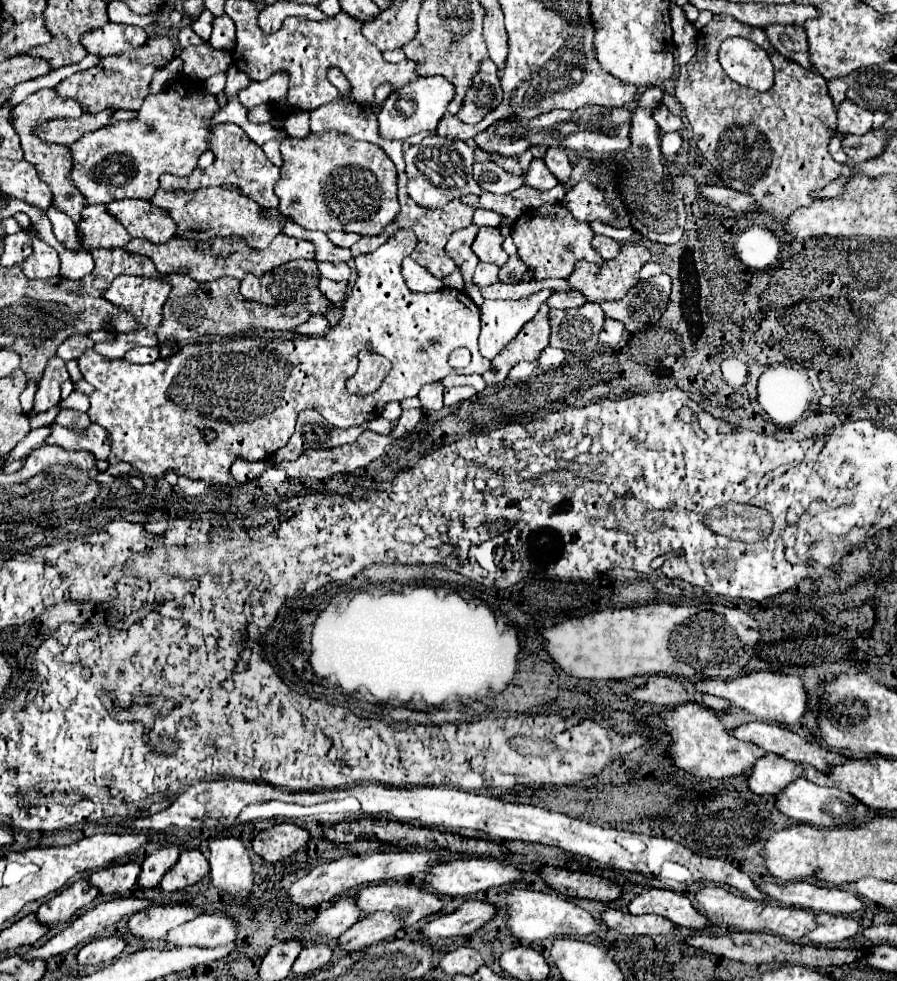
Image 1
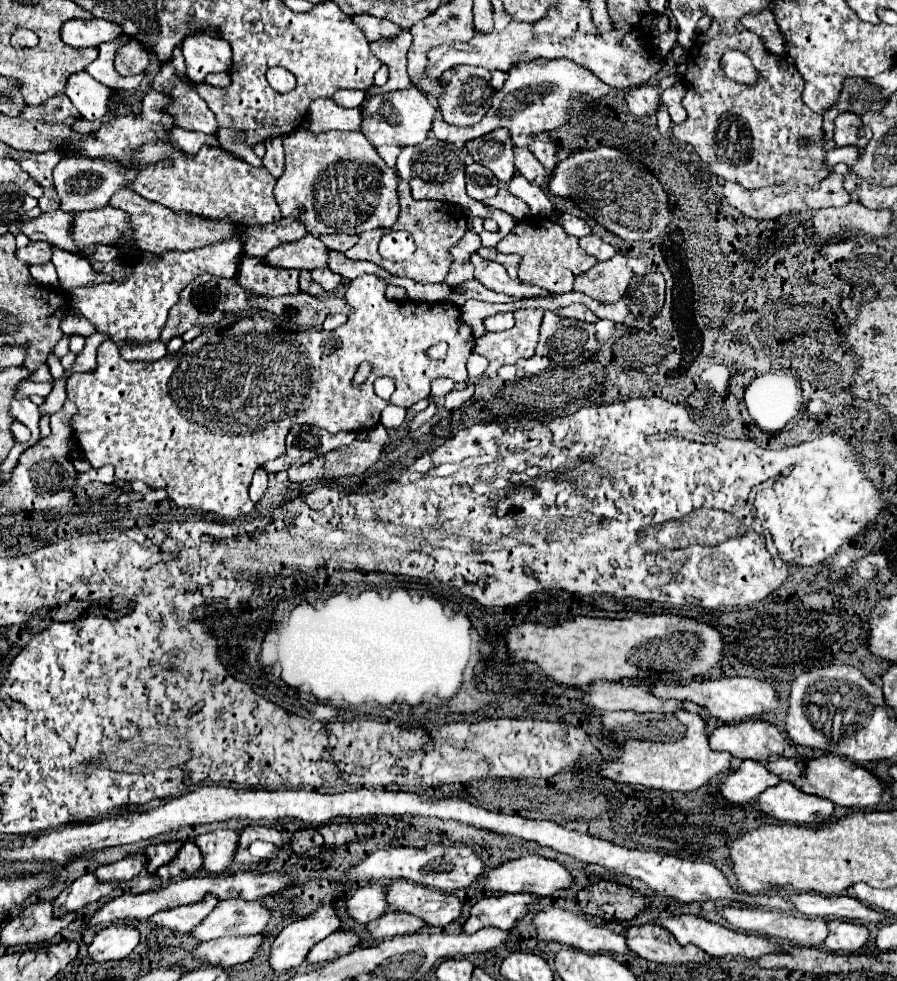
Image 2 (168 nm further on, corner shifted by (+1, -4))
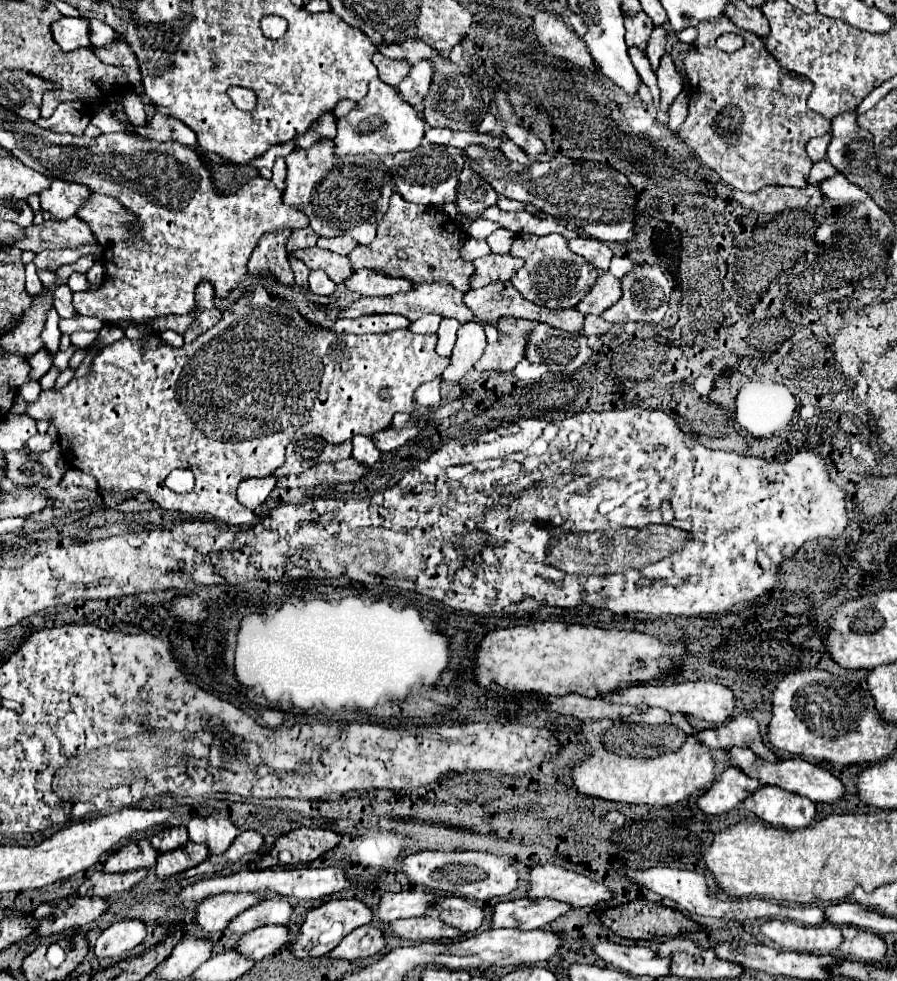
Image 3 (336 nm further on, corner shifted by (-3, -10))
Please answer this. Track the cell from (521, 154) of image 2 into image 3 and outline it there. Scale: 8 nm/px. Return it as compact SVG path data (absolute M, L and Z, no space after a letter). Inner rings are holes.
M507 140L503 146L501 146L501 150L503 150L503 154L509 158L509 160L515 160L515 162L521 162L523 166L531 166L531 160L527 158L527 154L515 144L515 142L511 142L511 140Z

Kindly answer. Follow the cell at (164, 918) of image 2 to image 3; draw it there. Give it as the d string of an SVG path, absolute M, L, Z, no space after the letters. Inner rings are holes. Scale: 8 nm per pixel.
M217 894L215 898L207 898L199 904L195 922L205 934L219 934L235 914L241 914L259 900L261 896L255 894Z

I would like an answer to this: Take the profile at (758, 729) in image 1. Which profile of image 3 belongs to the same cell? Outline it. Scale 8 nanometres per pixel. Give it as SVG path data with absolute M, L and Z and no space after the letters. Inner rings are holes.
M747 714L735 716L731 722L723 726L715 726L709 730L701 730L697 738L711 748L711 750L731 750L735 746L739 748L751 748L757 756L769 760L769 762L779 762L779 756L771 752L761 738L759 724L749 718Z

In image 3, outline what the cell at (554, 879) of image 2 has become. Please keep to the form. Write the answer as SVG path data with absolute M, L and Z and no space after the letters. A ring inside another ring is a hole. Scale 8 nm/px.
M543 864L529 870L527 898L555 898L581 908L611 900L611 892L603 884L585 878L583 874L555 864Z

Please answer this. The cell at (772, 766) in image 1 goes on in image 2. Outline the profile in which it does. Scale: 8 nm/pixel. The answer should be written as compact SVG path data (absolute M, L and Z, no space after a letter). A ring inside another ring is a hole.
M743 760L731 770L719 784L719 794L729 804L745 804L755 800L765 788L779 784L781 780L771 774L763 764L755 760Z

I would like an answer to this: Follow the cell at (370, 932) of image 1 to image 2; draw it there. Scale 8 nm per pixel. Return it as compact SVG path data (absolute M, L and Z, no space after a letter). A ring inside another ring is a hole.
M399 910L387 912L381 918L367 924L367 932L373 938L393 938L399 934L413 934L423 928L427 928L427 922L423 922L421 918L417 918L413 914L399 912Z

